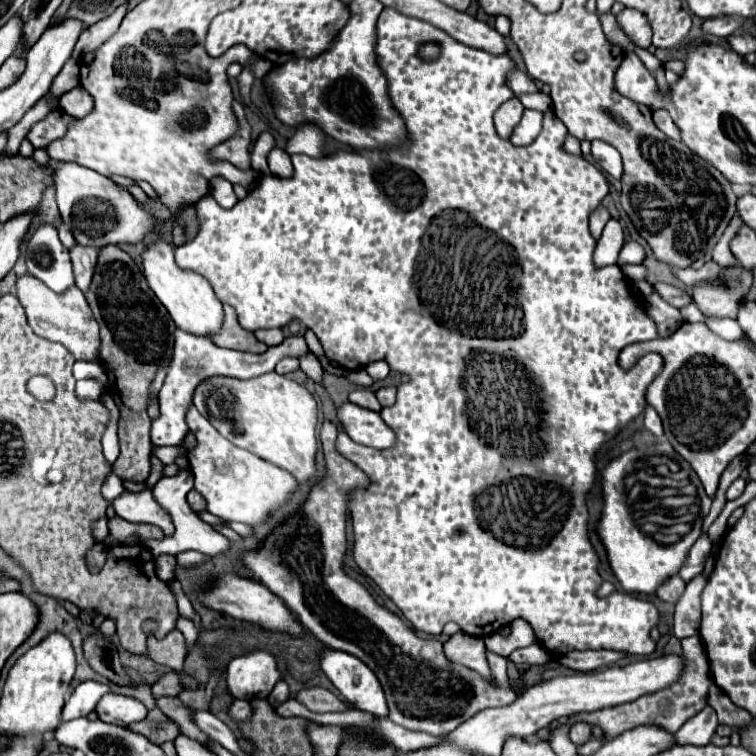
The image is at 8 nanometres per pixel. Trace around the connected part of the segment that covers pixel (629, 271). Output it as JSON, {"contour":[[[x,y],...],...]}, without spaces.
{"contour":[[[622,263],[620,269],[622,269],[622,273],[626,273],[626,277],[630,281],[642,281],[642,279],[646,279],[646,273],[648,273],[648,269],[644,265],[630,265],[630,263]]]}

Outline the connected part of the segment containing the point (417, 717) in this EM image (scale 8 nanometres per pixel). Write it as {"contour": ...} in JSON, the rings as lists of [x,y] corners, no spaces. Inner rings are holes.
{"contour":[[[326,419],[320,429],[326,459],[324,483],[310,491],[304,507],[292,515],[286,525],[268,535],[260,551],[244,555],[246,567],[258,581],[294,609],[314,637],[332,649],[356,655],[376,673],[388,699],[388,717],[396,725],[410,731],[444,735],[486,707],[510,705],[514,701],[514,689],[510,687],[506,665],[510,661],[547,664],[552,655],[544,647],[540,648],[539,643],[516,649],[508,657],[490,651],[492,681],[488,681],[464,665],[450,663],[444,657],[440,639],[418,637],[398,615],[378,605],[364,585],[344,573],[342,563],[346,555],[346,511],[350,493],[368,487],[368,477],[358,465],[338,453],[336,439],[338,425]]]}

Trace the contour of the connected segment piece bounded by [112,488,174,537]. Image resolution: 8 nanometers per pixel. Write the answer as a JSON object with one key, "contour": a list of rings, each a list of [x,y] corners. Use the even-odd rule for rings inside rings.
{"contour":[[[146,488],[140,493],[122,493],[114,503],[112,503],[116,515],[120,515],[126,521],[132,523],[152,523],[164,529],[168,537],[174,535],[174,525],[168,517],[168,513],[154,501],[152,492]]]}

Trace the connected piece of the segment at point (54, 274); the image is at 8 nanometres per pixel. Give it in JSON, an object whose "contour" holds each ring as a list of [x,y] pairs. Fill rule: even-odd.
{"contour":[[[42,225],[28,241],[26,265],[30,275],[44,281],[56,293],[76,285],[70,251],[60,243],[58,231],[52,225]]]}

